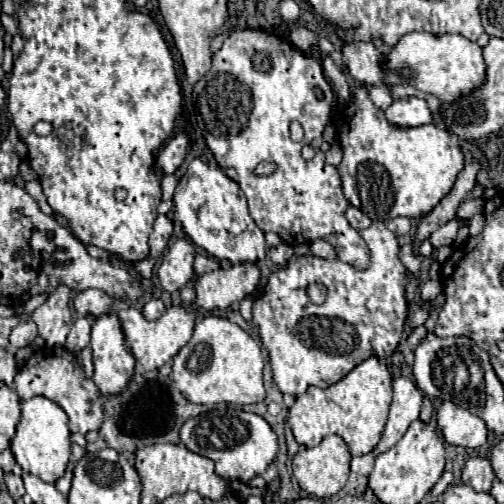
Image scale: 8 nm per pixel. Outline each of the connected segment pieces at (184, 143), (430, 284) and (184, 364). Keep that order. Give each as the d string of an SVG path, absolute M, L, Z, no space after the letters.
M178 133L164 145L164 149L160 151L160 155L156 159L156 165L164 173L174 173L184 163L186 151L188 151L188 137L186 137L186 133Z
M427 280L422 285L422 289L420 289L420 303L426 303L426 301L430 301L430 299L434 299L436 297L436 293L439 293L441 290L441 283L439 281Z
M206 315L196 323L192 339L176 353L172 363L172 383L192 403L214 405L224 401L250 405L264 401L266 397L262 367L260 347L244 329L224 317Z

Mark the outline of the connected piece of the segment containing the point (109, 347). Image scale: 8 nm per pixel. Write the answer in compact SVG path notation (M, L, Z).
M100 315L92 325L92 351L94 351L94 383L102 395L122 395L134 375L134 357L124 345L124 333L120 321L112 315Z

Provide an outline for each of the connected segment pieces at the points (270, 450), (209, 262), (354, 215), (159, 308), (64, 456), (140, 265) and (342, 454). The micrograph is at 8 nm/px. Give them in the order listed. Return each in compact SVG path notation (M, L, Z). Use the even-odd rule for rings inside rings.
M232 407L212 409L188 419L180 429L180 439L190 451L212 459L216 475L230 481L238 479L248 483L256 475L262 475L278 453L278 437L262 417Z
M197 254L194 259L194 273L196 275L202 275L206 271L214 271L218 269L218 261L214 257L208 257L208 255Z
M348 207L348 211L346 211L346 219L348 219L348 223L356 229L356 231L362 231L362 229L366 229L372 221L368 219L368 215L364 215L360 209L356 209L356 207Z
M150 299L144 305L144 309L142 309L142 313L144 313L146 319L158 319L164 311L166 311L166 307L164 307L164 303L160 299Z
M32 397L28 401L22 401L22 419L10 449L16 457L16 463L24 471L38 475L46 483L54 483L58 477L64 475L70 459L68 415L64 415L64 409L60 405L46 397Z
M150 256L144 259L143 261L139 261L134 264L136 271L144 279L151 278L154 265L155 260Z
M328 435L320 445L312 449L300 447L298 455L292 459L292 471L294 471L294 477L298 479L298 485L310 495L318 499L328 499L336 495L346 485L348 473L350 473L350 451L346 441L338 435Z

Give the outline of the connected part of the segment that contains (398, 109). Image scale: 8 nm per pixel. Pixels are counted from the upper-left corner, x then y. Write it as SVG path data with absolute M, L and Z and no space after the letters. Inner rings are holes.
M408 97L408 99L398 99L388 107L386 119L390 125L396 127L420 127L432 123L432 113L424 99Z

